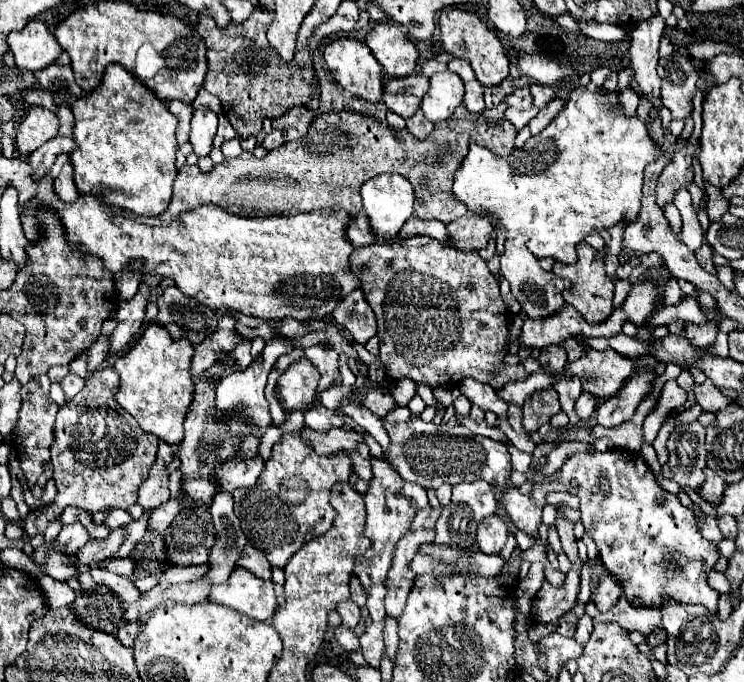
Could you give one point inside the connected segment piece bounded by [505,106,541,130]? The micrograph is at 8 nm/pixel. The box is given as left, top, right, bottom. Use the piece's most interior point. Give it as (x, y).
(519, 117)

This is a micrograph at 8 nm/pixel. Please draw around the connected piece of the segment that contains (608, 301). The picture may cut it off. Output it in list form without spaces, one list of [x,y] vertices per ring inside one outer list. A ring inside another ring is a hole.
[[[585,241],[576,247],[578,260],[573,265],[557,264],[561,270],[557,270],[559,276],[567,276],[569,280],[575,282],[573,288],[563,292],[563,298],[569,306],[573,306],[589,324],[599,324],[603,322],[611,312],[613,312],[613,280],[605,272],[605,260],[603,254],[597,252]],[[585,280],[585,282],[583,282]]]

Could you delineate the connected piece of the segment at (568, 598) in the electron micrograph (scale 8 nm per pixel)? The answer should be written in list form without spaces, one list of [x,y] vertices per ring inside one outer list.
[[[575,568],[569,570],[567,580],[561,588],[553,587],[544,580],[537,592],[537,602],[531,606],[531,618],[537,624],[557,624],[563,614],[567,614],[579,594],[579,574]]]

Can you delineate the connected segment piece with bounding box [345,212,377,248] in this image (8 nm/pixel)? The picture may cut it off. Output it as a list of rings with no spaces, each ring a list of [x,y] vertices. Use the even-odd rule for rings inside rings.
[[[363,212],[357,214],[357,216],[349,222],[345,234],[347,234],[347,240],[349,240],[355,248],[359,248],[359,246],[369,246],[369,244],[377,242],[375,236],[371,236],[371,232],[367,230],[367,216],[363,216]]]

